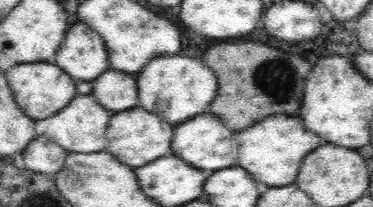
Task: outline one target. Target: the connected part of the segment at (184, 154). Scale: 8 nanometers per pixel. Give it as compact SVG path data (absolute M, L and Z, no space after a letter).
M208 112L198 114L192 120L186 120L186 122L175 125L171 140L171 152L174 152L178 158L188 162L194 168L200 168L206 172L214 173L220 168L230 168L230 166L235 165L234 162L238 156L234 132L226 128L222 121L216 118L216 115L208 114Z

